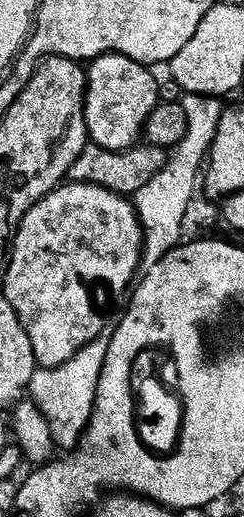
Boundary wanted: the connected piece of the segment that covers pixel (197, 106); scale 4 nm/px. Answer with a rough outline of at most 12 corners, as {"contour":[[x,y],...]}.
{"contour":[[186,94],[187,134],[134,196],[145,267],[183,239],[223,103]]}

